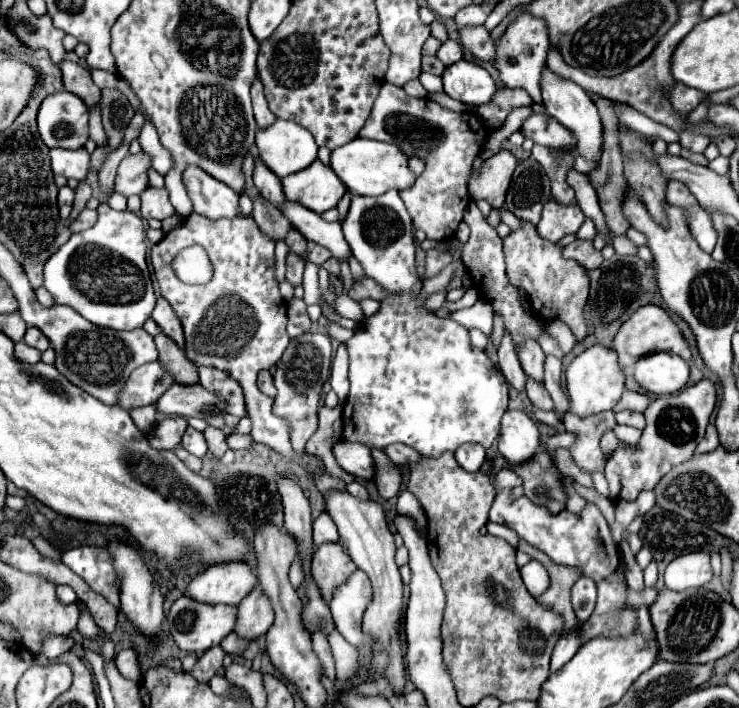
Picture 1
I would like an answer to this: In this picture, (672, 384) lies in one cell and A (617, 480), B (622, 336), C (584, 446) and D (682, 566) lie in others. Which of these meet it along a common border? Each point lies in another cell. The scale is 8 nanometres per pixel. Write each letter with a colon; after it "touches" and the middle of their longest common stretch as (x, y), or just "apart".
A: touches (671, 393)
B: touches (661, 351)
C: apart
D: apart

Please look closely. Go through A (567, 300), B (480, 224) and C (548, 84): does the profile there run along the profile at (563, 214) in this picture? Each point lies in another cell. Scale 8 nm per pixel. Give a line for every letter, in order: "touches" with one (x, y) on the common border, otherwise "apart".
A: touches (544, 237)
B: apart
C: apart

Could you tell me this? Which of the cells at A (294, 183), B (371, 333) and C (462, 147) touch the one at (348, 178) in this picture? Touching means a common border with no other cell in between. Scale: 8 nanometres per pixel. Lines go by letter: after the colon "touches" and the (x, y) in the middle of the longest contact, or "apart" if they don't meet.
A: touches (338, 177)
B: touches (376, 195)
C: touches (387, 143)

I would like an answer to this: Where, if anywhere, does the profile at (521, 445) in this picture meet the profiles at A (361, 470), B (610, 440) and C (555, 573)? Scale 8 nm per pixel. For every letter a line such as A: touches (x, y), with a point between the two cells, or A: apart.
A: apart
B: apart
C: apart

